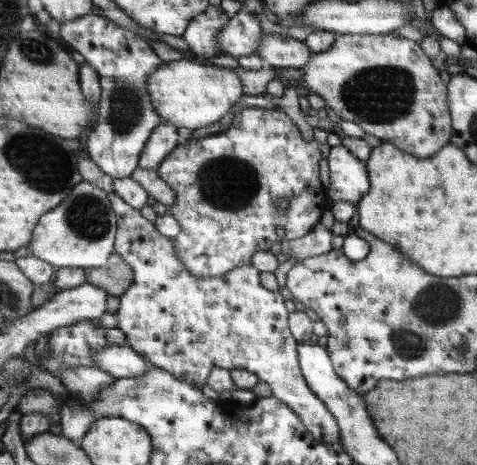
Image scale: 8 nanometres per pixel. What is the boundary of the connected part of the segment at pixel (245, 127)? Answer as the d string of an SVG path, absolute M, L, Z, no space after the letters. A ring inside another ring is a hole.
M249 107L242 109L234 115L231 126L225 131L212 133L205 138L193 139L186 144L178 144L177 148L166 156L166 159L160 163L157 169L159 177L169 184L176 193L177 202L170 208L169 213L173 218L178 220L180 224L180 234L173 238L174 249L176 249L178 259L184 263L184 267L195 276L195 278L218 278L234 270L236 267L252 264L254 253L258 251L270 251L274 243L283 240L292 240L308 235L314 227L320 222L320 216L324 214L324 208L327 208L327 196L324 186L320 184L318 178L318 160L320 160L320 150L318 150L318 142L306 142L303 140L302 134L298 130L298 126L292 122L282 110ZM286 199L289 208L286 211L280 211L275 206L276 200Z

